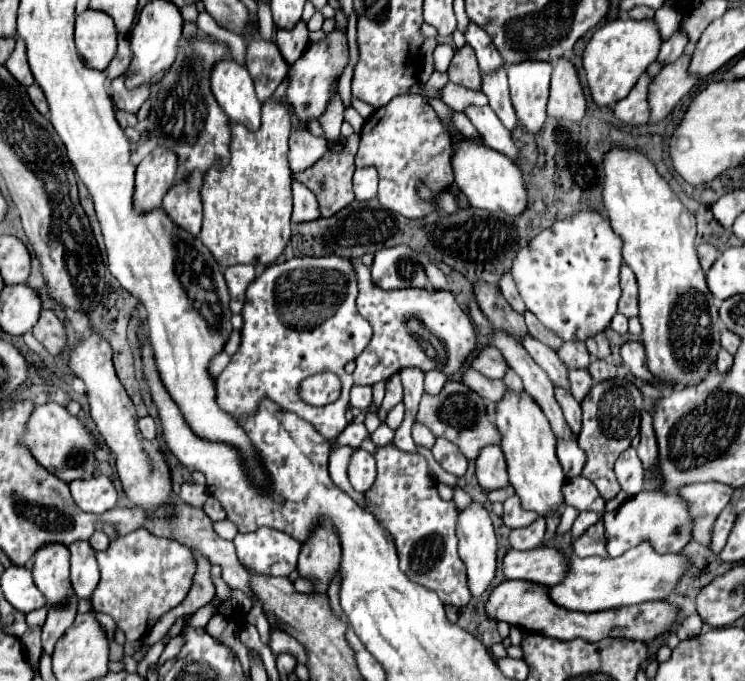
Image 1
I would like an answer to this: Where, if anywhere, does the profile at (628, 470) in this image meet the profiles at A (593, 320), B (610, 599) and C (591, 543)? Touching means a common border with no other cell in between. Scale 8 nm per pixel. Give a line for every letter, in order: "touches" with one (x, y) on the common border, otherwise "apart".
A: apart
B: apart
C: apart

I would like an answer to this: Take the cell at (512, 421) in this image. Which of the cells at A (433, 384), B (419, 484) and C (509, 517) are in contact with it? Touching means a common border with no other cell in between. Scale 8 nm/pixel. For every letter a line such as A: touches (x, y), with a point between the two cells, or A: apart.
A: apart
B: apart
C: touches (524, 507)

